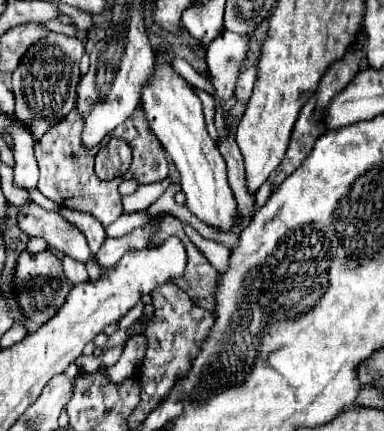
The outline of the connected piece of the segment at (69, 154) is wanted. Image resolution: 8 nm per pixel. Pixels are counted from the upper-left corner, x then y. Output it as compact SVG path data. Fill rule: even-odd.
M72 109L60 123L56 123L36 145L36 159L40 169L40 193L52 199L60 207L76 209L82 213L90 213L102 221L102 225L110 225L122 215L122 195L118 193L120 179L100 181L94 173L94 157L98 147L84 149L80 143L82 133L82 117L76 109Z

